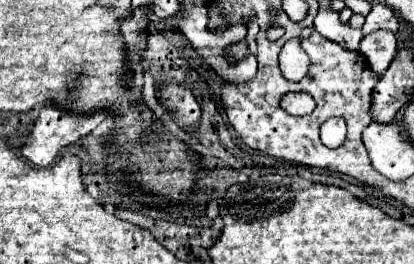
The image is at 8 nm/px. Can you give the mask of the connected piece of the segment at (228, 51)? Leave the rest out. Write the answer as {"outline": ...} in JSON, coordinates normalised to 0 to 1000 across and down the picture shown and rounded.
{"outline":[[[594,152],[565,159],[565,167],[556,167],[556,174],[541,182],[541,212],[560,212],[565,235],[585,227],[594,205],[599,205],[599,167],[594,167]]]}

